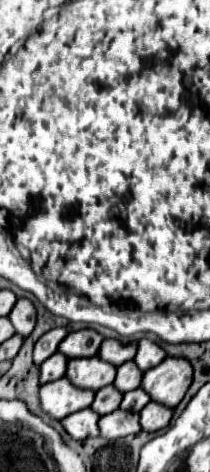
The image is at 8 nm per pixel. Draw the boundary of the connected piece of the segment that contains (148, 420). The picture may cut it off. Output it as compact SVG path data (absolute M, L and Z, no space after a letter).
M151 400L141 410L141 428L147 432L157 432L157 430L165 428L171 422L171 418L173 418L173 408Z

